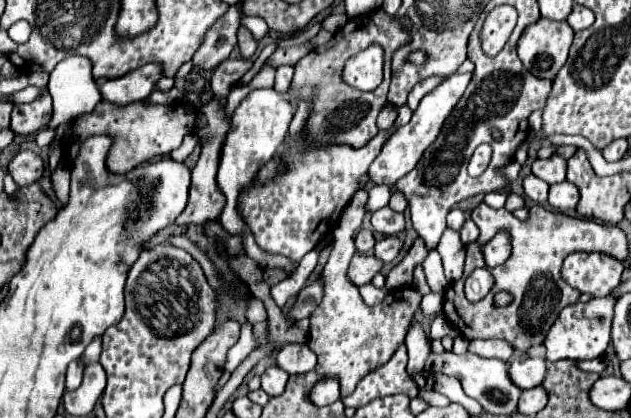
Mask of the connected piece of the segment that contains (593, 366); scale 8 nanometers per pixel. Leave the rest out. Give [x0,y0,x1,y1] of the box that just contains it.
[577,358,607,374]

